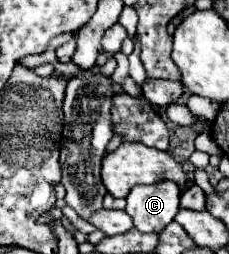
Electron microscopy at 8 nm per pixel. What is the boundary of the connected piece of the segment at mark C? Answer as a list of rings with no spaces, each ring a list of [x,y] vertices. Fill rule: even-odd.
[[[155,181],[155,185],[135,185],[127,195],[125,211],[143,233],[161,233],[179,211],[181,189],[173,181]]]

